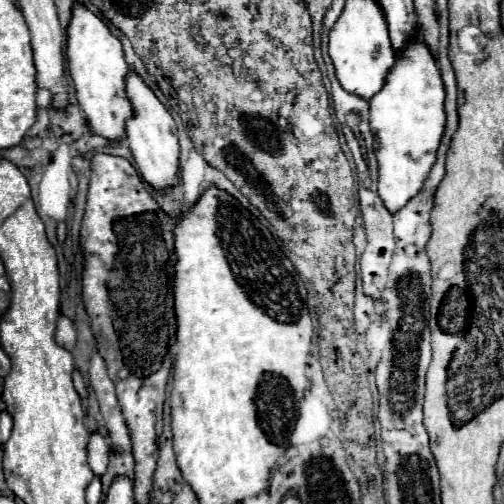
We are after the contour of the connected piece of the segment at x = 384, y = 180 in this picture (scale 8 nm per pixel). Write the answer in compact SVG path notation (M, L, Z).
M416 37L416 43L412 43L412 51L408 51L408 59L398 59L394 63L392 71L388 73L388 83L384 85L384 91L370 99L370 127L376 139L374 149L378 159L378 195L392 215L400 211L422 189L436 161L436 149L444 133L444 123L444 83L440 77L440 69L428 47L424 47L424 43Z

